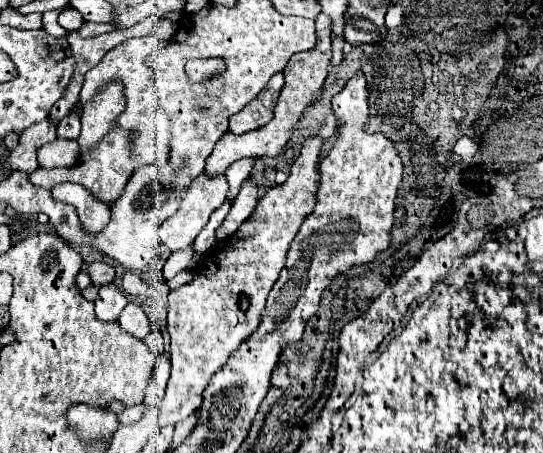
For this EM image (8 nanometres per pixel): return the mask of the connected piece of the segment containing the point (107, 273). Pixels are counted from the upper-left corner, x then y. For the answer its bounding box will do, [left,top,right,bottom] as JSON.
[87,262,115,286]

